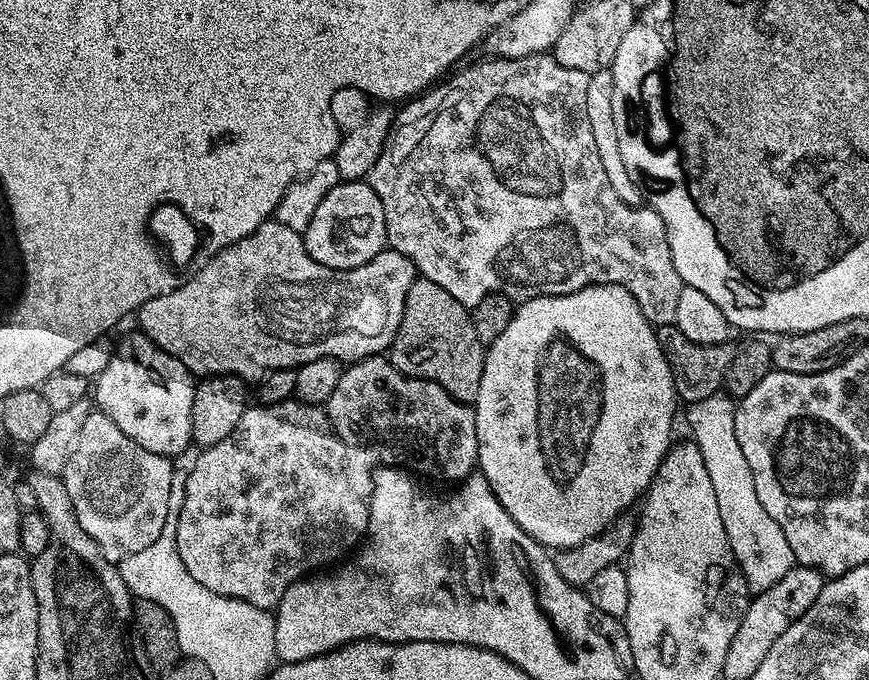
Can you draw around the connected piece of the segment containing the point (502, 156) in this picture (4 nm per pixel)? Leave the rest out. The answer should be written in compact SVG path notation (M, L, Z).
M552 54L513 60L484 58L481 64L463 68L452 74L457 76L449 75L443 83L433 87L427 93L428 101L424 101L424 98L415 101L416 116L410 117L408 124L397 123L394 130L388 133L388 141L382 146L374 166L367 174L366 182L374 194L378 194L386 214L387 247L410 258L423 279L438 282L446 294L454 294L454 298L458 298L458 302L462 302L462 306L469 310L477 308L487 296L497 294L508 297L512 302L523 302L539 296L574 294L595 284L617 284L634 294L642 314L653 326L675 325L678 298L685 285L682 278L678 278L678 270L674 270L666 226L653 208L627 204L618 198L618 194L614 194L614 186L610 186L610 178L606 178L606 169L602 167L602 158L598 158L594 130L590 130L590 118L586 114L589 73L562 66Z

